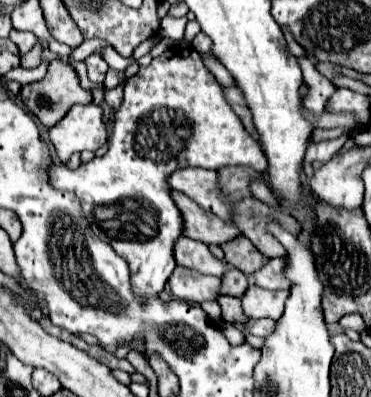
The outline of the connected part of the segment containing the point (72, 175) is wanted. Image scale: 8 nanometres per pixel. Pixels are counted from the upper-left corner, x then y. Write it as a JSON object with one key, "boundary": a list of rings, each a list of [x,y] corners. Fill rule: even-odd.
{"boundary":[[[174,45],[126,81],[124,101],[116,111],[108,153],[100,159],[82,163],[78,169],[52,163],[48,167],[48,181],[54,189],[70,191],[80,199],[90,229],[102,241],[110,239],[112,249],[126,259],[132,273],[132,293],[140,303],[146,303],[150,297],[158,297],[164,291],[176,267],[172,243],[182,235],[180,211],[172,203],[170,191],[166,191],[168,175],[184,167],[220,169],[224,165],[246,165],[264,173],[268,163],[260,145],[226,103],[212,73],[200,63],[198,51],[194,47]],[[158,109],[182,111],[190,121],[190,135],[184,139],[180,151],[170,149],[170,141],[164,139],[162,131],[152,121],[152,113]]]}

